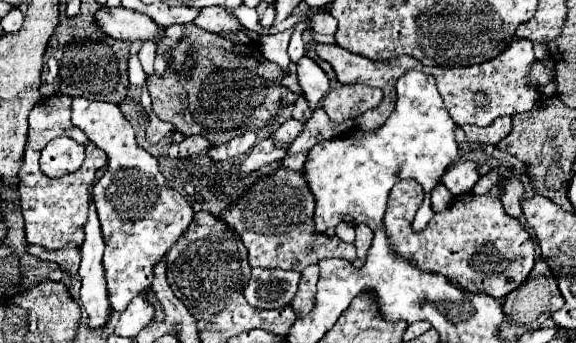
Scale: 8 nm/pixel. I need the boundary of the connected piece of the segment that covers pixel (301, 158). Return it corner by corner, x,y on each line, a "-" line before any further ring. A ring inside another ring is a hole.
308,151
291,155
289,158
283,158
281,160
281,164
283,164
285,168
289,168
294,171
301,170
307,160
307,154

